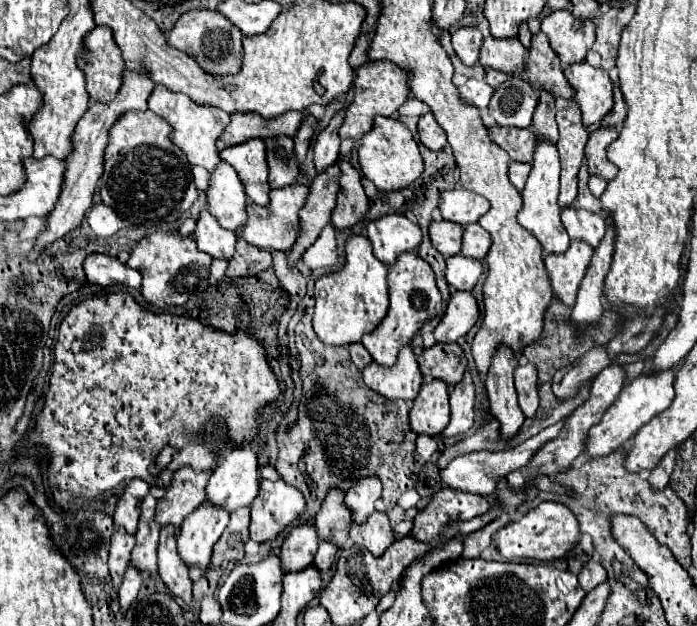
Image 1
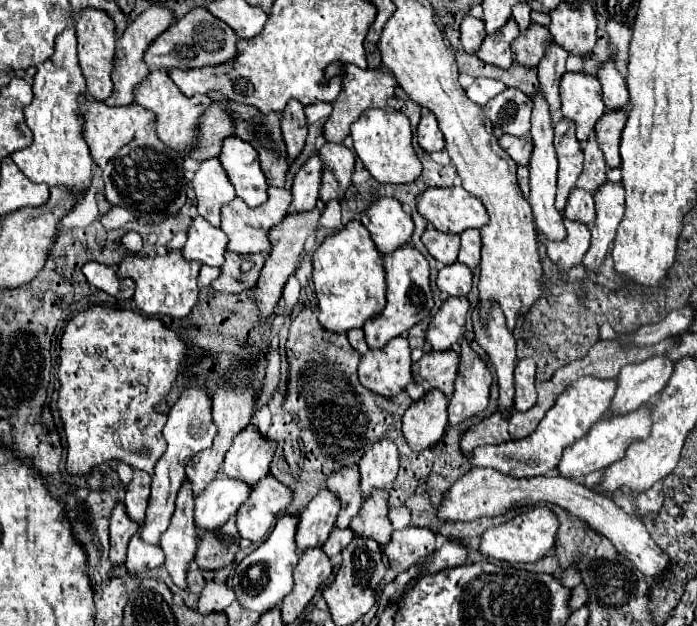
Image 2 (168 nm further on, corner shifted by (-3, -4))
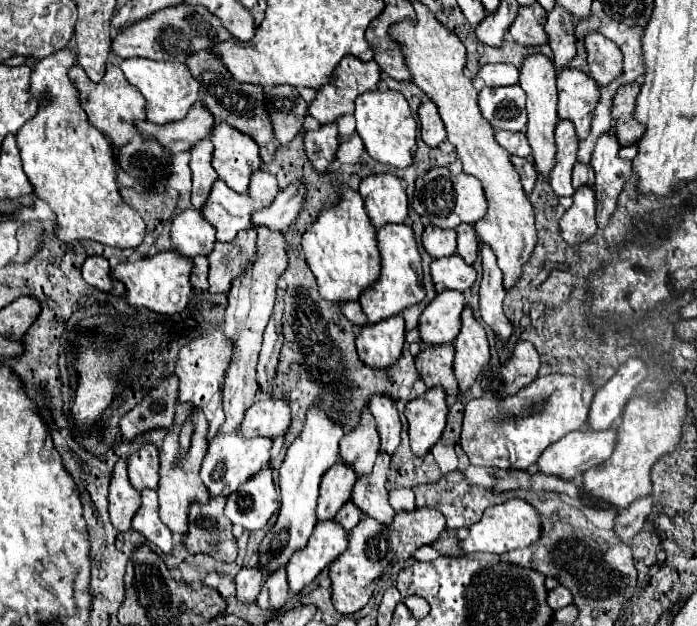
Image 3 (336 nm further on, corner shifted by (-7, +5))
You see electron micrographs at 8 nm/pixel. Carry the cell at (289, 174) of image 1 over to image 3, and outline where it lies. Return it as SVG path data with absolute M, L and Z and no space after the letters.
M203 50L203 54L195 54L195 56L187 58L187 68L191 70L193 78L199 80L199 84L201 84L199 100L211 110L215 120L217 122L227 122L235 130L239 130L243 134L249 134L259 146L261 160L265 164L273 162L275 152L279 148L279 142L275 140L273 124L271 124L269 112L265 108L265 90L263 90L263 86L241 84L235 78L231 78L231 74L227 70L223 70L221 62L215 60L215 54L211 50Z

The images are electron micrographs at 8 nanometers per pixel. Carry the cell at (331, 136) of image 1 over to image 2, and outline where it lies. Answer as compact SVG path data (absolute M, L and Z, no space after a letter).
M313 155L295 175L293 179L293 187L291 187L291 207L287 209L287 215L293 213L305 213L311 211L317 203L319 197L319 185L321 185L321 159L317 155Z

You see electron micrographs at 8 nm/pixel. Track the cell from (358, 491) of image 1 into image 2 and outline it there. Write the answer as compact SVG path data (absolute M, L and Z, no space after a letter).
M379 439L371 443L363 459L359 461L359 471L365 497L371 493L371 489L391 487L399 471L399 451L395 443L391 443L389 439Z

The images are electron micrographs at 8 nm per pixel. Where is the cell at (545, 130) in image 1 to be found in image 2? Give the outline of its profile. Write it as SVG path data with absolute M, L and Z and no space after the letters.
M551 43L539 61L539 91L545 95L545 99L551 105L551 113L557 115L561 109L561 97L559 97L559 79L565 73L565 61L569 53L563 51L557 43Z

